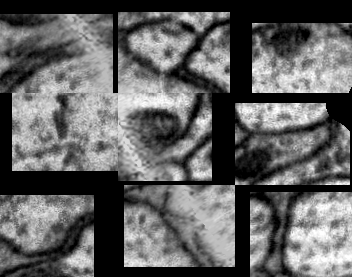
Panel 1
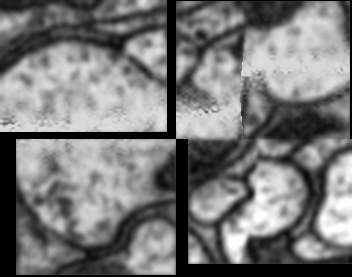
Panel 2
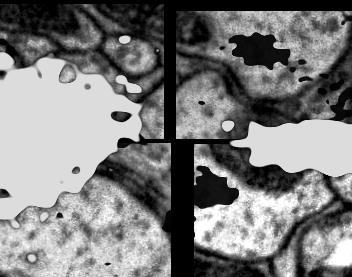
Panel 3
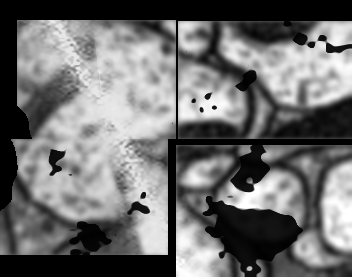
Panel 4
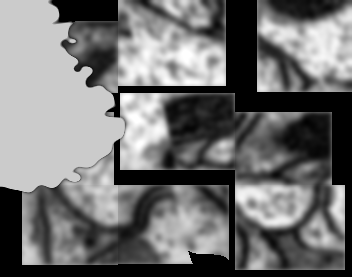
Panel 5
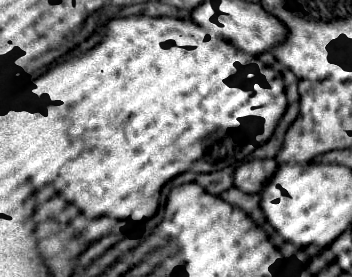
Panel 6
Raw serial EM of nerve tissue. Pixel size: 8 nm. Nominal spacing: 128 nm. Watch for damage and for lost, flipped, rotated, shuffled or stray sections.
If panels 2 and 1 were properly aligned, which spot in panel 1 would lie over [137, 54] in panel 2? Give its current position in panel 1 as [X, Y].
[146, 43]

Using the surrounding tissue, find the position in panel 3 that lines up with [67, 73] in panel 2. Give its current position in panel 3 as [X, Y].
[81, 203]

